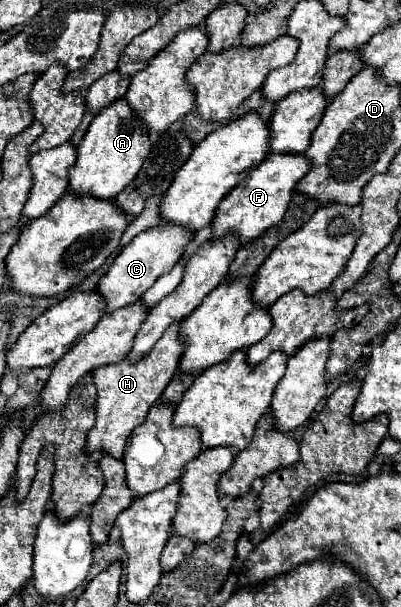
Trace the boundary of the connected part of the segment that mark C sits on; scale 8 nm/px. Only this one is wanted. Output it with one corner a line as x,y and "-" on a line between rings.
159,223
143,233
139,233
113,261
109,271
99,281
99,293
103,295
107,303
107,313
113,309
125,307
129,303
135,303
161,275
169,273
169,269
175,267
175,263
183,257
185,247
195,237
195,233
187,231
181,225
173,223

